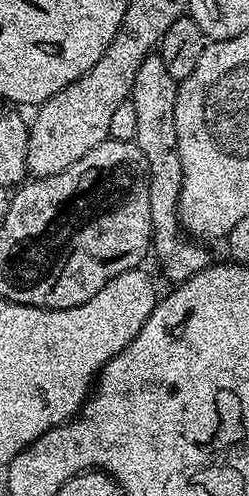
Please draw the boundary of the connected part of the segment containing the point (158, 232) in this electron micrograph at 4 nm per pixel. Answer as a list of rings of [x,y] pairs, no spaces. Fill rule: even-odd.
[[[159,52],[153,53],[138,67],[138,75],[134,75],[134,87],[130,100],[134,103],[134,112],[138,115],[138,135],[136,146],[146,155],[148,164],[148,182],[150,183],[150,219],[152,220],[152,240],[154,242],[154,257],[160,260],[160,269],[172,280],[179,283],[192,277],[198,271],[205,269],[210,264],[210,257],[203,244],[197,243],[193,238],[182,235],[180,227],[180,184],[182,183],[181,163],[176,150],[176,128],[174,127],[174,103],[176,102],[176,91],[178,82],[166,72],[166,63],[162,63]]]

